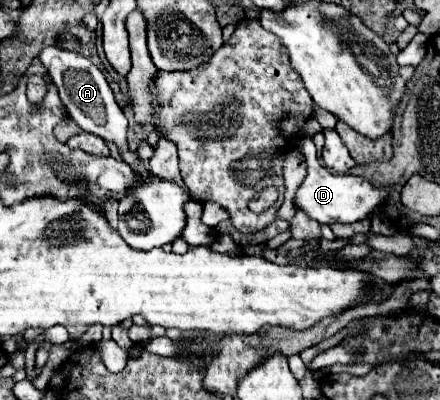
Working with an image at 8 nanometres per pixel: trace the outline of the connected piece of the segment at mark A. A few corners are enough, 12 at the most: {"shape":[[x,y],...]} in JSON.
{"shape":[[46,46],[68,116],[114,142],[136,174],[148,169],[126,144],[128,120],[90,58]]}

